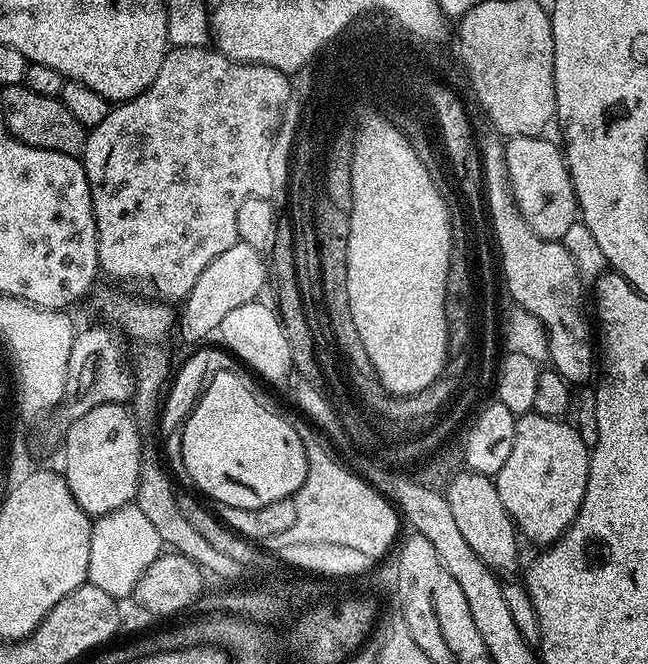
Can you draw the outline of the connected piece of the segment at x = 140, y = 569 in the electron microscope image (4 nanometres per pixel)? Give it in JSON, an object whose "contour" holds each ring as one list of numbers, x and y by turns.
{"contour":[[134,506,119,508,108,516,99,517,92,529,92,553,88,567,87,583,98,586,98,590,106,590,117,602,123,596,131,597,136,590,138,578,150,566,150,562,162,555,162,545,158,538,158,530,142,515,142,510]]}

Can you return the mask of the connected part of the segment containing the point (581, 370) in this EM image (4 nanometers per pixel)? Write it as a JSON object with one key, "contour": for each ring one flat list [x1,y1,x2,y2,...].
{"contour":[[496,140,482,144,482,196,484,200,488,199,488,216,492,219,492,232,500,247,504,284,512,295,512,304,517,309,528,311,545,328,551,367,569,385,584,384,591,376,593,379,598,364,594,328,589,313,588,316,584,313,585,281,567,246,559,240,547,240,534,234,534,230,524,220,508,181,504,144]]}

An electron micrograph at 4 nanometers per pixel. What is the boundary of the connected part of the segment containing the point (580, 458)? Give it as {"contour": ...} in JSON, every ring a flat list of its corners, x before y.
{"contour":[[535,410,521,415,516,422,510,458,506,458,506,466,502,466,502,470,498,470,494,477,502,506,508,511,517,533,524,540,526,538,532,544,540,544,539,546,554,544,564,535,564,531,574,522,582,506,582,498,588,485,589,445,584,445,579,430,571,428,566,421,564,418,540,416]]}

